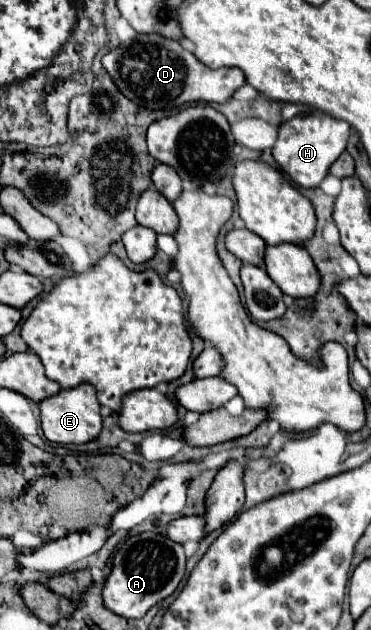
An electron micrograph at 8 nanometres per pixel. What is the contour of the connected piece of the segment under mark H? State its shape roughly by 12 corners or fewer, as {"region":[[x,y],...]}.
{"region":[[322,111],[278,127],[272,155],[314,189],[344,151],[350,125]]}

